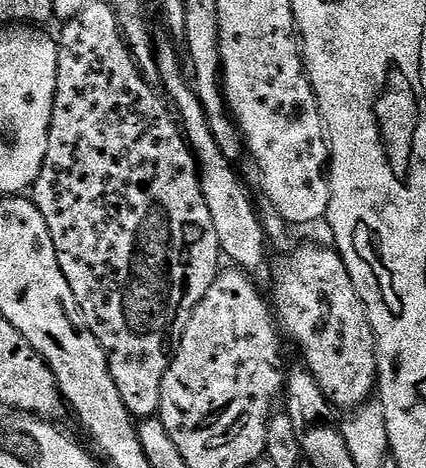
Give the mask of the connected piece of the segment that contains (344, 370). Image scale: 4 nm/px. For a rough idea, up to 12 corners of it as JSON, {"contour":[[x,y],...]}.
{"contour":[[337,248],[274,269],[278,317],[330,404],[375,396],[378,340]]}

